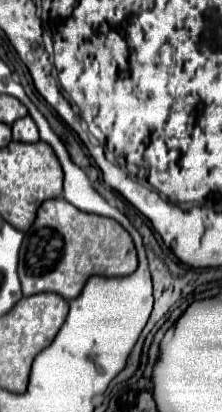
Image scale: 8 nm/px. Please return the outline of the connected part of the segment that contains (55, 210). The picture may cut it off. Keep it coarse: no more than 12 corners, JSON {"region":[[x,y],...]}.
{"region":[[64,198],[24,234],[24,296],[138,268],[130,234]]}

